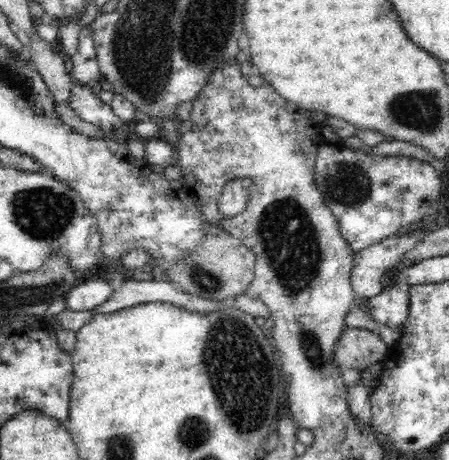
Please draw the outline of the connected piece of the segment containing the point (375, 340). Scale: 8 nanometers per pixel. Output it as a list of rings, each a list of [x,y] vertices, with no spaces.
[[[348,328],[335,346],[335,360],[343,368],[364,371],[370,364],[386,359],[389,346],[378,333]]]

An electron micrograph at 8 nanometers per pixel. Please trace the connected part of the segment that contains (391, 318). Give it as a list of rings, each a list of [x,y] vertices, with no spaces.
[[[398,281],[378,296],[364,300],[365,307],[375,322],[388,327],[402,327],[408,318],[410,288],[408,282]]]

